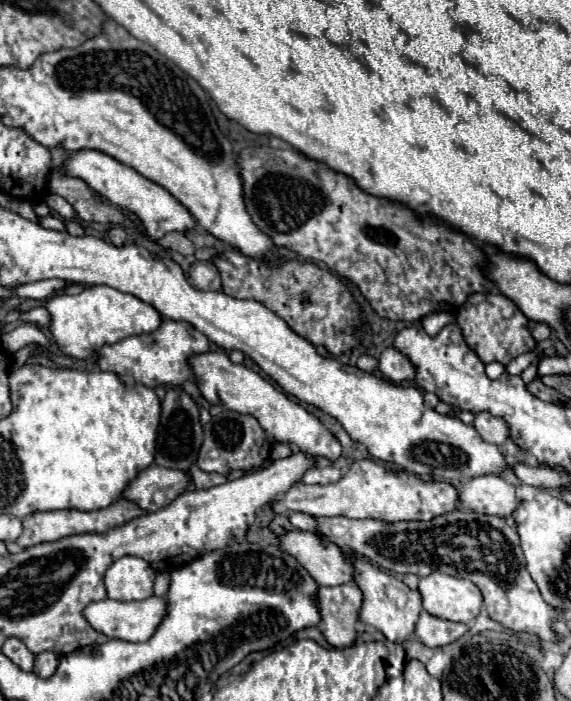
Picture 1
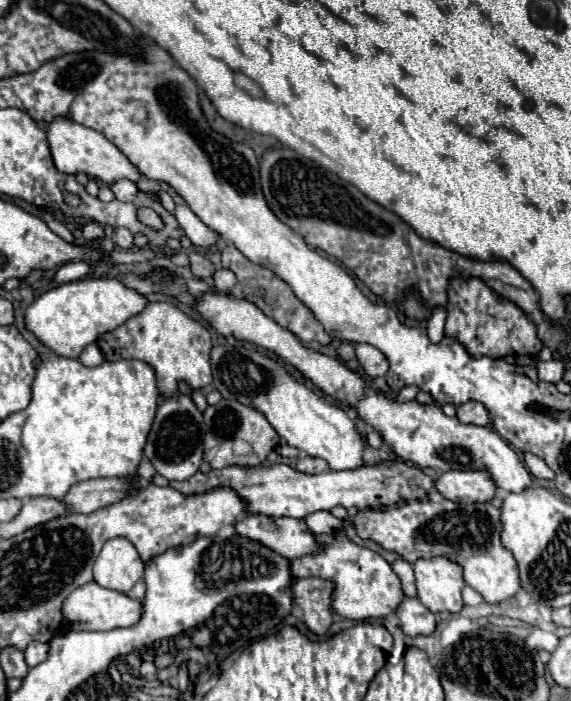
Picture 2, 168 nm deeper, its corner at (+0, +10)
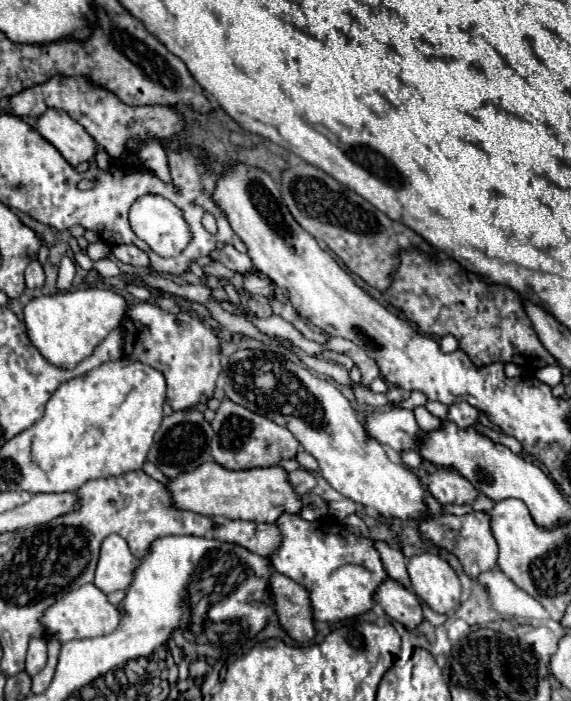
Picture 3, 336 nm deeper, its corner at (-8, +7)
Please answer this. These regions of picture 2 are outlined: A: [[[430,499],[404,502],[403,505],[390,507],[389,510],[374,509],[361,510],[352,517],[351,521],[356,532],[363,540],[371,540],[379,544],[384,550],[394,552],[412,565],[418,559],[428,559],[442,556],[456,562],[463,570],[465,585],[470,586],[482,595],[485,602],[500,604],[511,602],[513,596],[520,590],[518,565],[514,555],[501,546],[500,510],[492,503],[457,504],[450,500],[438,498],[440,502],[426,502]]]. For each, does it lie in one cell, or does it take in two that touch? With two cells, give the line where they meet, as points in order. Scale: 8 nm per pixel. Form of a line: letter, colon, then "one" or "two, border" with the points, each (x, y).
A: one

